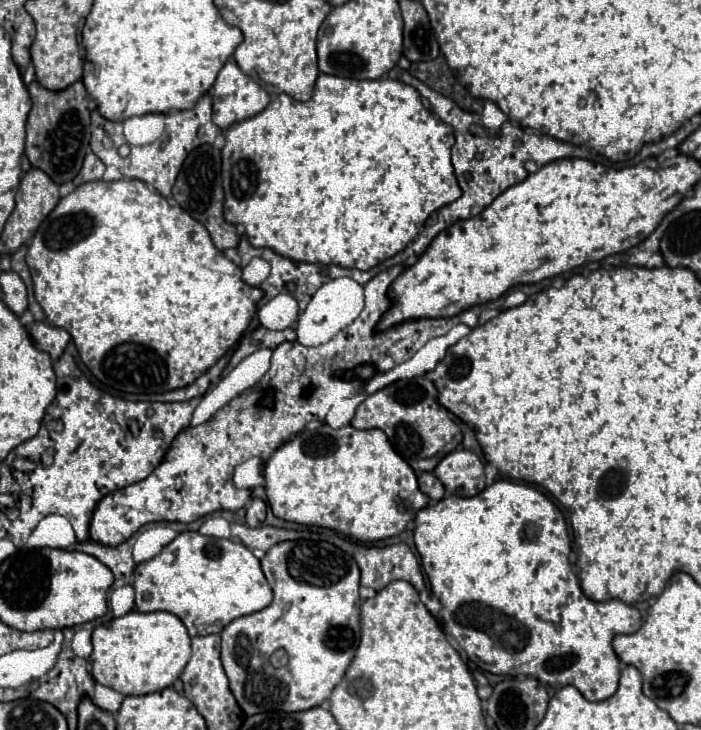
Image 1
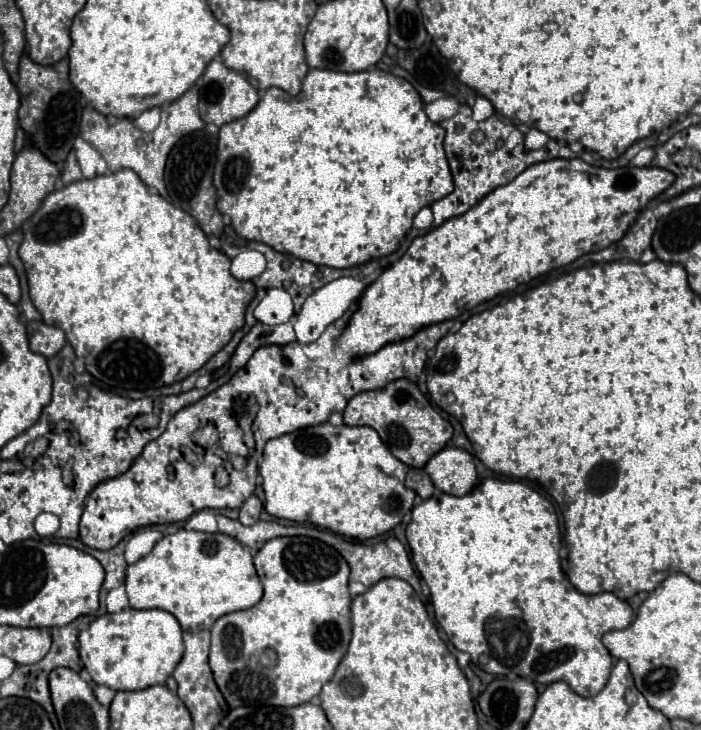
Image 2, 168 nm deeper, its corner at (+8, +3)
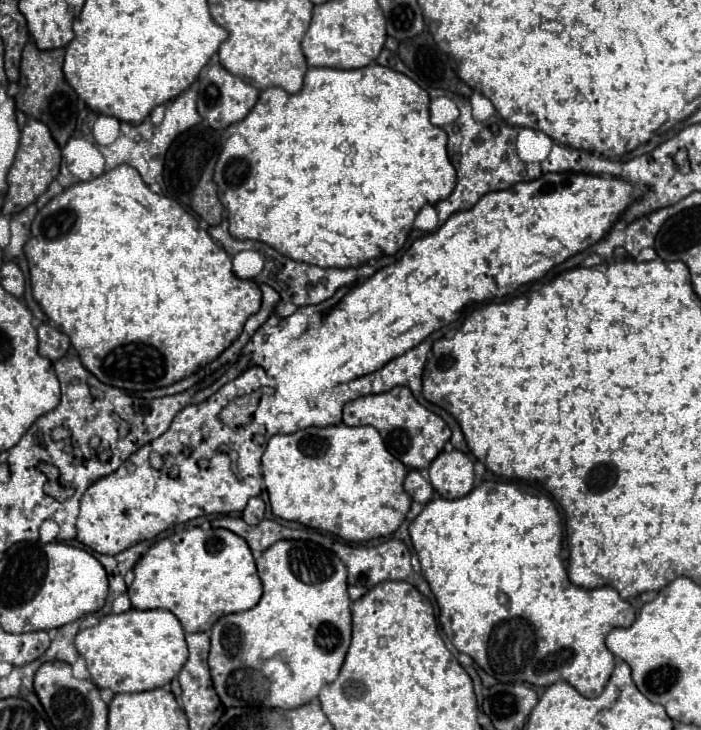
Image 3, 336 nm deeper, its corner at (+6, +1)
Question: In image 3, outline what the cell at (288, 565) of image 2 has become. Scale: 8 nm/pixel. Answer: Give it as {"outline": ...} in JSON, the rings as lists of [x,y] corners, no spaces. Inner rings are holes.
{"outline":[[[275,542],[257,558],[257,572],[263,582],[263,596],[257,606],[245,612],[219,618],[211,628],[209,668],[221,702],[231,706],[299,708],[315,700],[325,684],[331,684],[351,644],[351,598],[347,594],[347,568],[339,556],[315,542]]]}

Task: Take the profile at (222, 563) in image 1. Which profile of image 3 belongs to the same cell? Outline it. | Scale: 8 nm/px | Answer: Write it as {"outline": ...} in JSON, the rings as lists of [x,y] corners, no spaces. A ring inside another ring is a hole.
{"outline":[[[187,528],[179,534],[173,534],[157,544],[153,544],[143,558],[133,568],[135,580],[129,586],[129,598],[137,610],[155,610],[163,608],[173,612],[185,632],[207,632],[211,626],[227,614],[243,612],[253,608],[261,600],[261,580],[257,574],[255,559],[243,538],[223,528]]]}

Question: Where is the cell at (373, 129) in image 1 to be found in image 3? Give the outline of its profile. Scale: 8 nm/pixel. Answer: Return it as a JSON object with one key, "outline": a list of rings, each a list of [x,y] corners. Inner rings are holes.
{"outline":[[[369,64],[359,70],[335,70],[335,68],[309,68],[305,84],[299,94],[287,94],[283,88],[267,88],[261,92],[255,108],[241,122],[231,124],[223,134],[221,154],[215,166],[215,184],[219,188],[219,200],[229,212],[229,232],[239,240],[259,240],[275,248],[279,254],[321,266],[321,268],[355,268],[369,258],[393,256],[413,226],[417,212],[439,200],[445,200],[455,188],[455,168],[447,156],[447,134],[429,122],[429,96],[411,78],[391,68]]]}

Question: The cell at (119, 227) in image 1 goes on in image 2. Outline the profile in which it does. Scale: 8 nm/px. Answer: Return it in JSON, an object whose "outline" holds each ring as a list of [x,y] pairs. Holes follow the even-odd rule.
{"outline":[[[131,170],[111,172],[91,180],[77,180],[63,186],[61,190],[51,192],[43,200],[41,208],[25,222],[23,232],[25,238],[23,244],[19,246],[19,258],[23,260],[27,270],[29,296],[35,308],[41,312],[45,324],[59,326],[61,330],[65,330],[67,340],[73,346],[75,354],[85,358],[87,372],[111,388],[137,388],[137,390],[161,388],[167,384],[181,382],[189,374],[197,372],[245,324],[245,310],[255,296],[255,284],[233,278],[233,274],[229,272],[231,260],[223,252],[209,246],[209,240],[205,232],[199,228],[199,224],[195,222],[195,218],[191,218],[187,212],[167,202],[163,196],[149,192],[149,188],[141,182],[141,178]]]}

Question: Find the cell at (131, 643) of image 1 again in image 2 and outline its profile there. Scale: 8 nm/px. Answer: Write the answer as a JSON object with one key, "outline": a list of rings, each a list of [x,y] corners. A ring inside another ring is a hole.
{"outline":[[[125,608],[117,614],[103,614],[95,618],[87,630],[79,632],[79,656],[95,684],[107,686],[111,690],[143,690],[155,684],[165,684],[165,680],[173,674],[185,650],[181,636],[183,630],[173,614],[165,610]]]}

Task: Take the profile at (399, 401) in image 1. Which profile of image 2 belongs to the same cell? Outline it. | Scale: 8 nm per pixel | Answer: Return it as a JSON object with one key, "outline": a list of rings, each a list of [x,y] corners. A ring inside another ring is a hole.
{"outline":[[[393,380],[381,390],[361,392],[347,402],[343,412],[347,426],[371,426],[379,432],[383,444],[391,450],[395,458],[413,468],[423,468],[431,456],[435,456],[453,436],[453,428],[441,414],[431,406],[411,380]]]}

